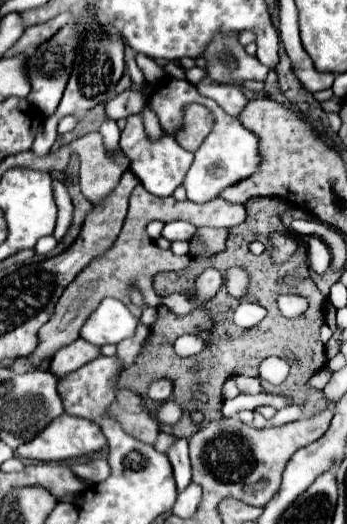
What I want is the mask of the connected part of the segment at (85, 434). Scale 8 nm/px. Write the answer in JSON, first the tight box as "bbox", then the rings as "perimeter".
{"bbox":[18,415,106,461],"perimeter":[[[60,415],[50,423],[40,435],[36,435],[30,443],[24,443],[18,447],[18,455],[26,459],[36,459],[36,461],[68,461],[74,457],[90,455],[96,451],[102,451],[106,447],[106,437],[100,431],[100,427],[88,419],[78,419],[72,415]]]}

